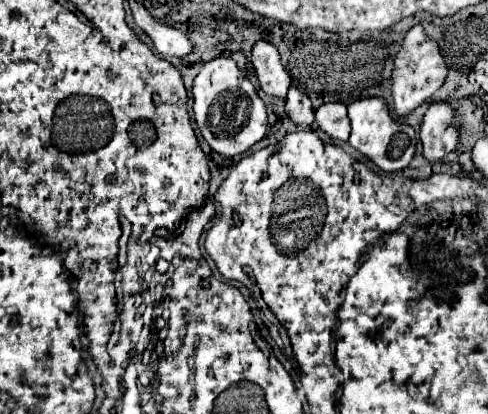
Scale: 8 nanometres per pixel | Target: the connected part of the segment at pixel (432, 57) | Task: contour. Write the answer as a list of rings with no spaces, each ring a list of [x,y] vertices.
[[[422,25],[412,27],[406,33],[400,53],[394,59],[394,73],[392,73],[392,97],[394,97],[394,113],[406,115],[414,111],[418,105],[430,99],[430,95],[444,83],[448,75],[448,65],[444,63],[444,55],[434,39],[424,33]]]

